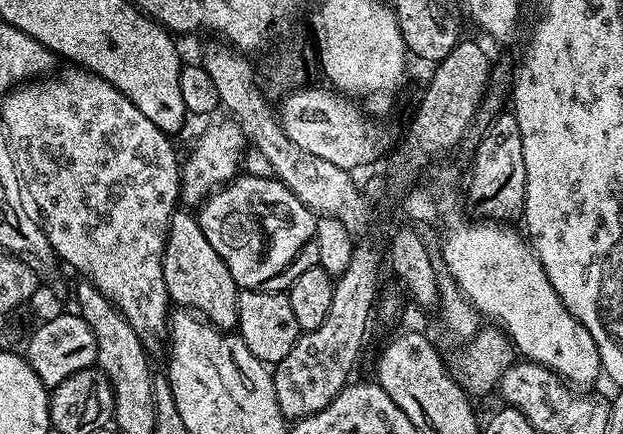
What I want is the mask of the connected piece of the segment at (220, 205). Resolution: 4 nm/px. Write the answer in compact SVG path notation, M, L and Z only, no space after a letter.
M242 173L206 196L197 208L204 237L228 265L232 281L243 291L289 292L304 269L318 266L319 216L309 211L276 178Z

